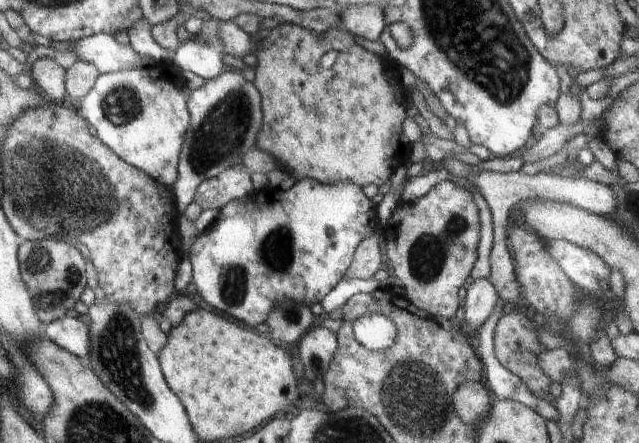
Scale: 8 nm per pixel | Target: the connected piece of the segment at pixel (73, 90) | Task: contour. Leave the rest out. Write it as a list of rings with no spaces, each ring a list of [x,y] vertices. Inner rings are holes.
[[[76,61],[67,68],[65,70],[65,88],[68,102],[74,104],[84,98],[92,90],[98,76],[100,73],[89,62]]]

